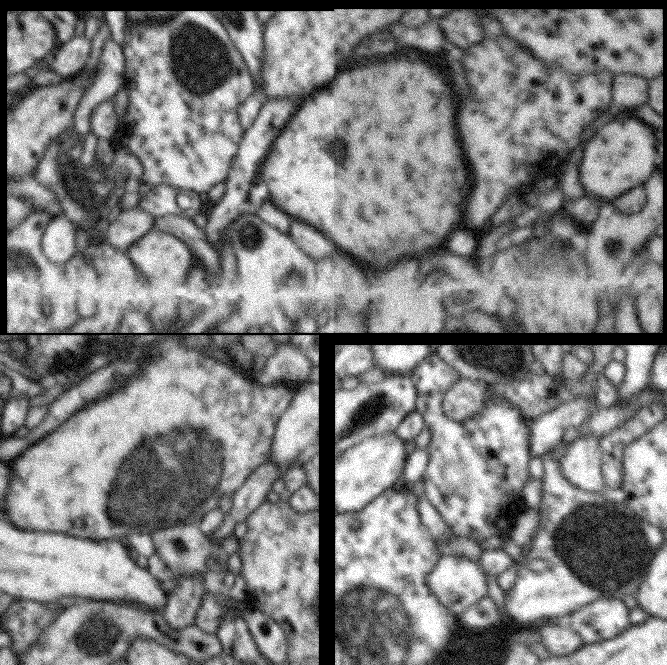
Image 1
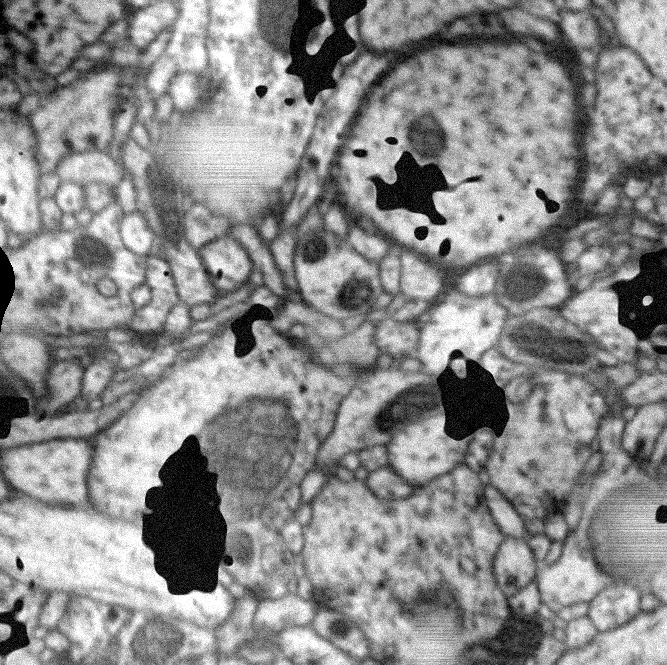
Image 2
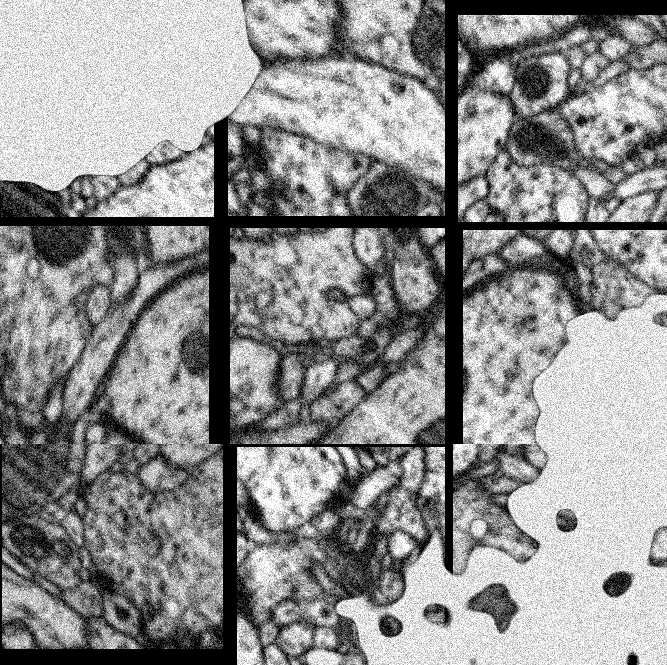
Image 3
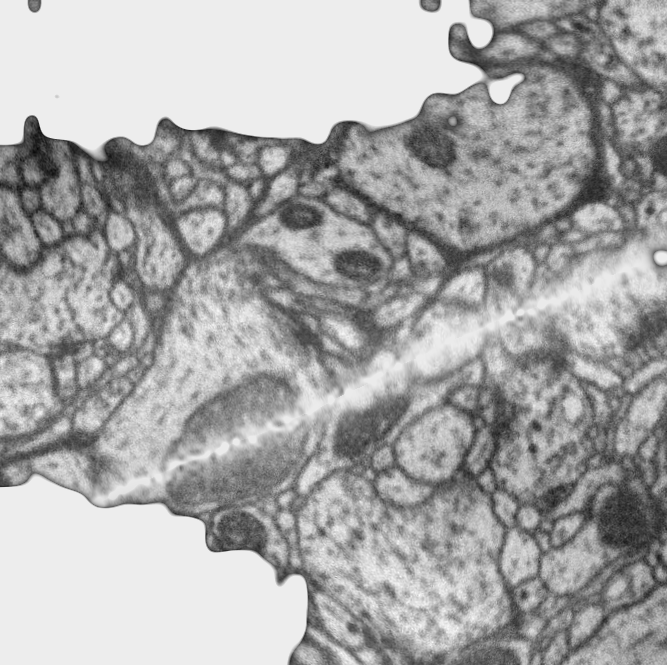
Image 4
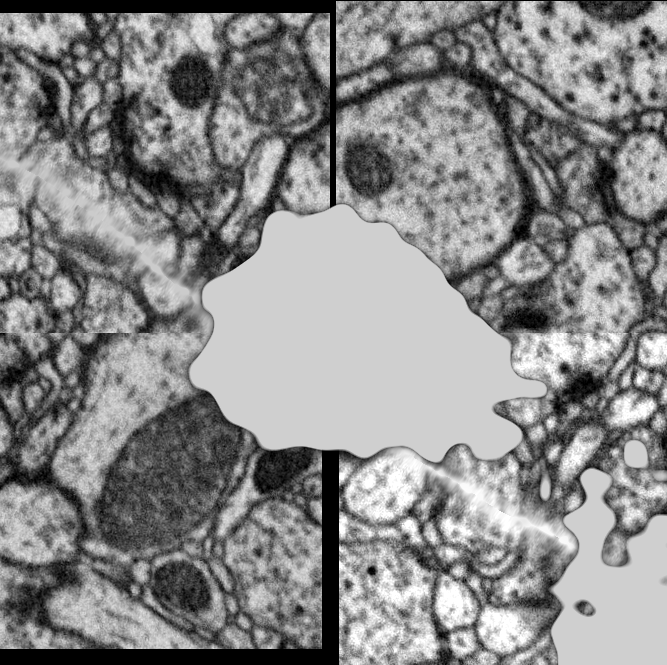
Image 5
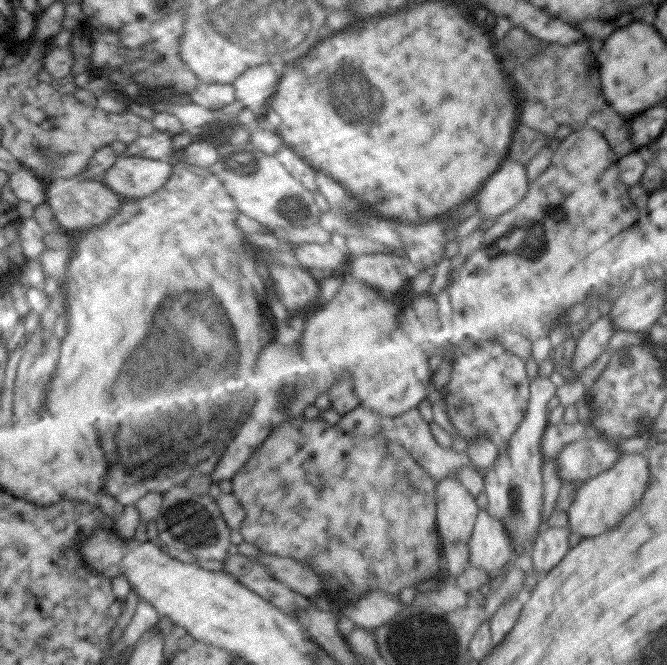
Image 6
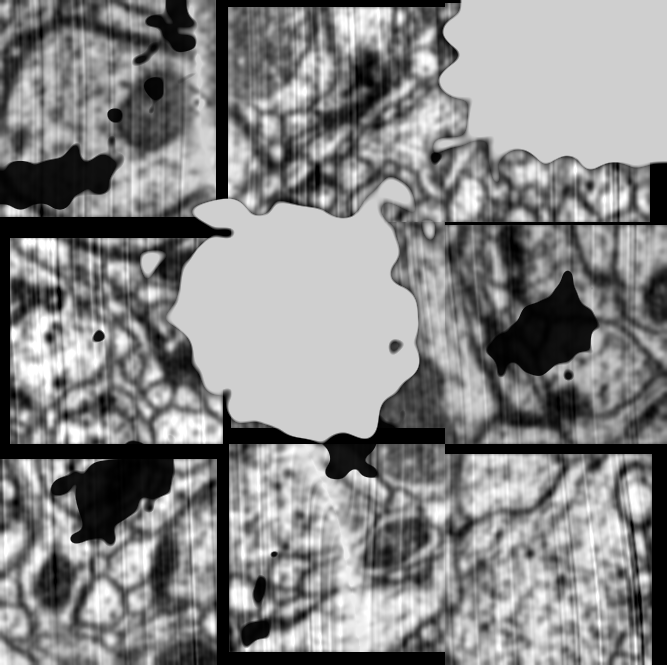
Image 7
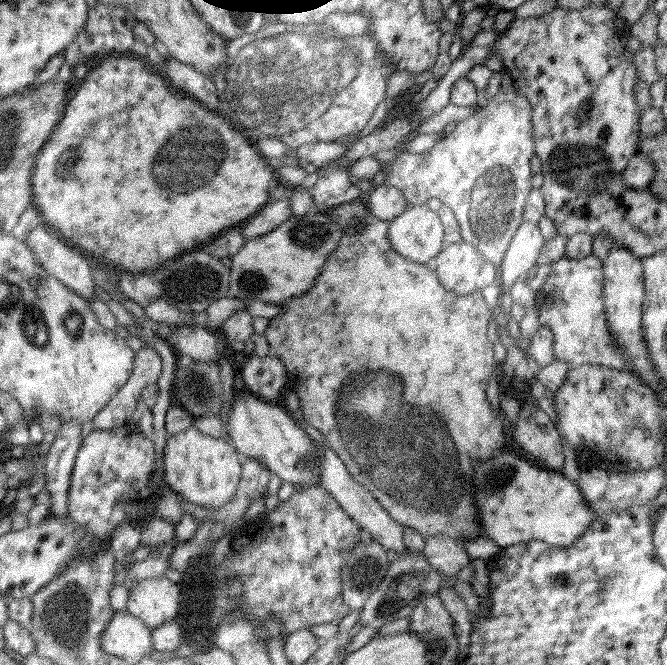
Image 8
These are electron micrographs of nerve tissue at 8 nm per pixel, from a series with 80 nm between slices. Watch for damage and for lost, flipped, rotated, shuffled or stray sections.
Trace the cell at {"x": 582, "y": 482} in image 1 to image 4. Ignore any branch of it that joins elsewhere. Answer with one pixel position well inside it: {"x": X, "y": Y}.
{"x": 647, "y": 408}

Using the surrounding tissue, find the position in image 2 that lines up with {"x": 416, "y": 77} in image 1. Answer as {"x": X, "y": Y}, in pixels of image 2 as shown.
{"x": 538, "y": 68}

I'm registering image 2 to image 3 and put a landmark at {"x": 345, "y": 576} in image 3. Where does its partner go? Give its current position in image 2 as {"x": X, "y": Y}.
{"x": 122, "y": 126}

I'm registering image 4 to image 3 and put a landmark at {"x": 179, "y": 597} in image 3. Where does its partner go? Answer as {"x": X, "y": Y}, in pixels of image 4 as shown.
{"x": 424, "y": 627}

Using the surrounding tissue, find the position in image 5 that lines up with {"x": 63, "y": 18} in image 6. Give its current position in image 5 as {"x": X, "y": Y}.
{"x": 100, "y": 90}

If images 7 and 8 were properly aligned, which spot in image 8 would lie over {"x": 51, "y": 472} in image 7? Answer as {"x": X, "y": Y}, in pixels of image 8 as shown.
{"x": 82, "y": 499}

